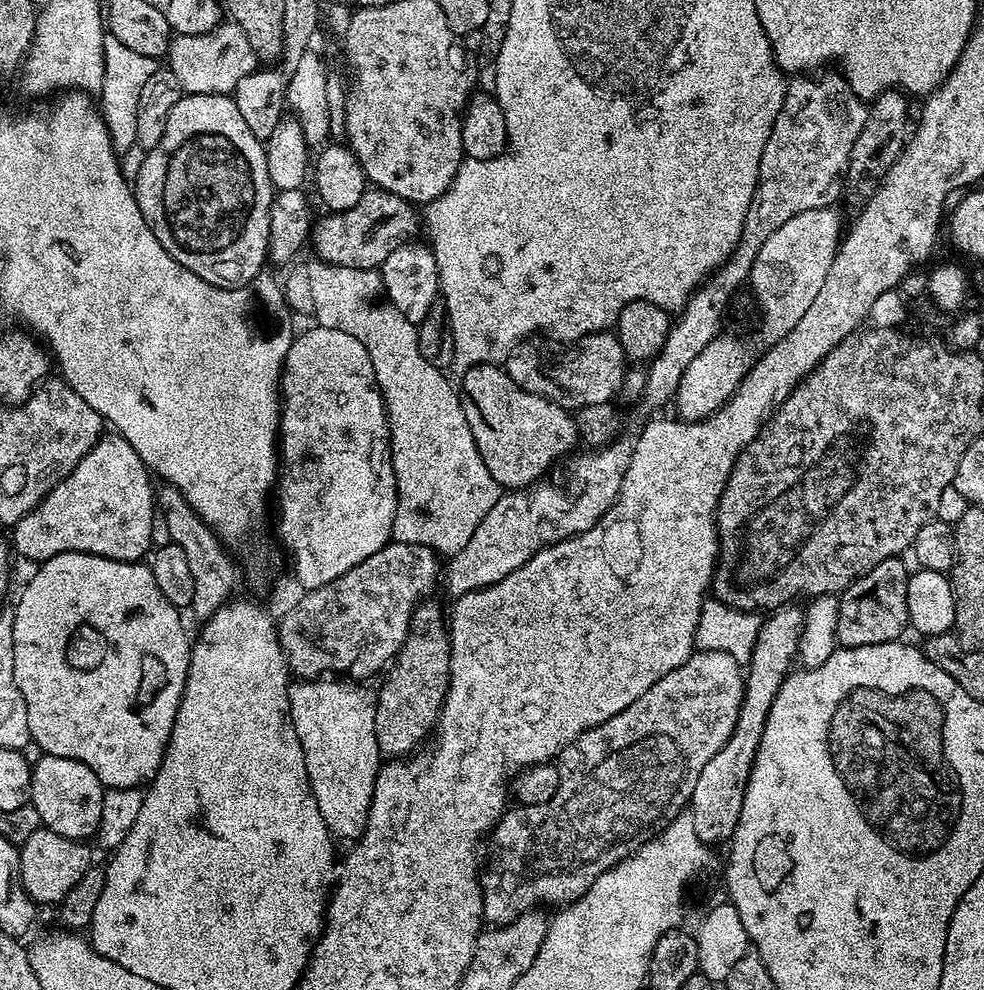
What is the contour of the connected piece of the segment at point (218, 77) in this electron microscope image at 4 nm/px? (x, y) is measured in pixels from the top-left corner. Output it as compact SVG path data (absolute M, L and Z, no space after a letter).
M221 22L213 32L206 34L173 35L166 57L167 71L178 78L181 89L188 94L227 96L240 87L242 78L257 71L258 61L246 34L231 22Z

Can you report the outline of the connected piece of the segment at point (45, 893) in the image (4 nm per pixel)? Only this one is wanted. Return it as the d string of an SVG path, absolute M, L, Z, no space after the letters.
M40 827L26 838L24 844L19 845L20 850L20 877L28 897L36 901L37 905L59 905L60 901L78 886L82 874L93 867L92 852L89 845L83 840L62 838L62 834L54 834L54 830Z

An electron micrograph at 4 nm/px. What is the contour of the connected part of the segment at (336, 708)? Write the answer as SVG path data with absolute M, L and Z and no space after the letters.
M340 678L301 679L288 690L288 714L298 734L298 742L302 742L302 754L306 758L306 774L310 778L314 802L318 802L318 810L328 831L333 837L340 839L341 836L347 842L355 841L364 833L374 794L374 782L382 763L382 753L376 737L375 711L364 712L363 694L355 692L351 686L353 687L351 683Z

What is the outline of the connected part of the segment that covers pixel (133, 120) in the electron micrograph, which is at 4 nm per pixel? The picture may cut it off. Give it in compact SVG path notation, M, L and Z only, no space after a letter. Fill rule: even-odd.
M113 36L104 37L104 78L103 86L98 94L98 107L104 118L104 125L110 134L112 148L117 155L122 155L130 146L136 144L138 132L138 103L147 79L159 71L157 59L137 54L127 49ZM100 99L100 100L99 100Z

